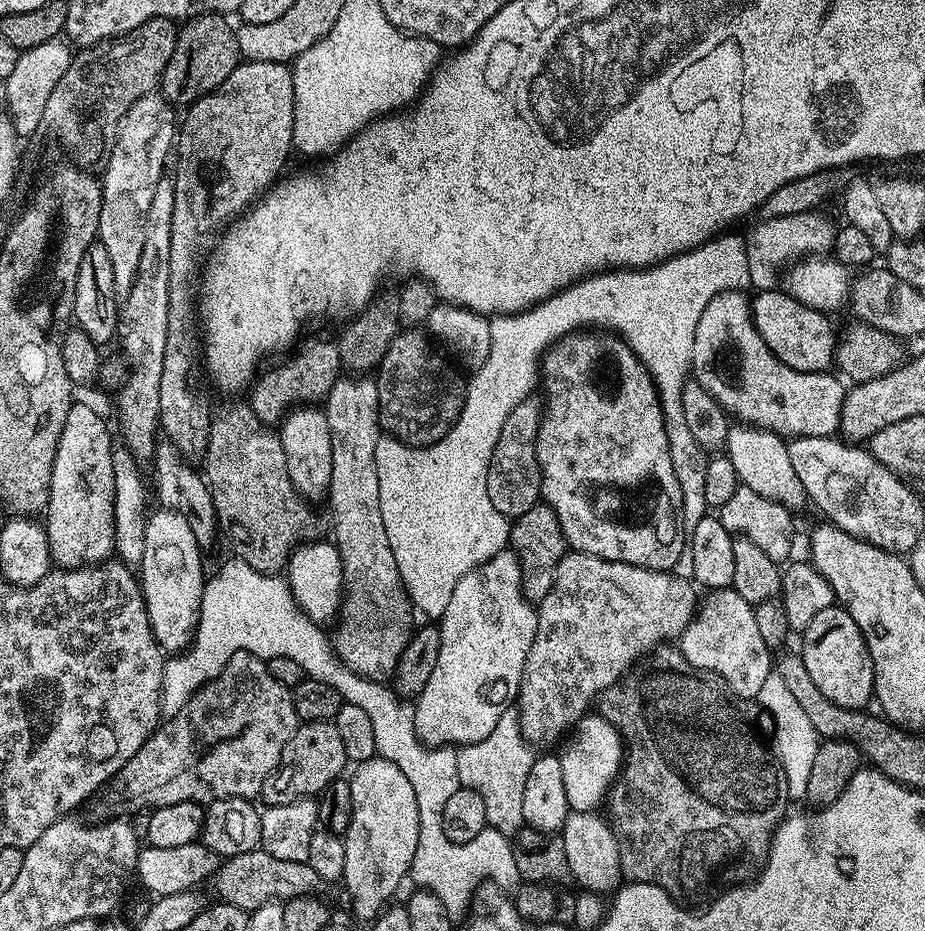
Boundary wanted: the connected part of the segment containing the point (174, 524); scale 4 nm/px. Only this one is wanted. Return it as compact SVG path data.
M157 507L157 512L147 517L144 522L144 549L142 562L138 566L140 593L144 596L144 605L148 611L148 621L153 637L161 649L168 654L180 654L193 642L196 624L199 622L200 603L206 581L204 564L200 558L202 547L195 540L190 523L173 508Z

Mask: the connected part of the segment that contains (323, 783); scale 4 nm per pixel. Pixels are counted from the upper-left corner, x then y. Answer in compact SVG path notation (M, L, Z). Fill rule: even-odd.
M323 720L313 724L304 722L286 742L278 766L266 778L259 799L265 805L289 804L295 800L319 797L326 786L341 779L344 764L349 763L346 750L342 747L342 738L335 723Z

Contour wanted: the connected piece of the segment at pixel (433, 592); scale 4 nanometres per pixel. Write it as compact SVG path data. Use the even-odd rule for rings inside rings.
M811 211L802 212L794 215L784 215L776 219L768 219L759 221L757 227L749 234L746 244L735 232L724 232L719 236L713 237L700 247L692 248L690 251L683 252L680 255L672 256L668 260L664 260L660 264L652 265L643 269L608 269L607 272L597 272L592 276L585 276L581 280L577 280L568 288L555 292L554 295L548 296L547 299L541 300L532 308L528 308L525 312L509 312L507 316L493 316L490 320L490 354L486 358L483 365L475 369L476 377L470 380L466 388L464 398L464 408L460 412L460 417L456 419L456 425L453 426L448 433L437 444L430 444L427 448L411 448L409 444L404 444L401 440L395 440L393 436L381 435L378 442L378 450L374 450L374 462L378 466L378 502L382 510L382 526L386 526L386 538L390 542L390 550L394 550L394 562L398 562L398 574L400 582L405 592L408 594L409 601L417 613L420 612L429 621L439 621L441 616L446 614L446 606L450 606L450 598L454 594L454 586L458 586L458 582L462 582L462 578L466 578L466 574L470 574L470 570L474 570L479 564L485 564L490 558L494 558L498 553L505 551L510 544L510 520L509 517L503 516L502 513L494 507L494 502L490 502L488 497L488 471L490 470L490 458L494 454L494 446L498 442L498 434L502 434L502 425L505 424L506 418L510 418L510 410L514 410L514 406L518 406L518 402L529 399L533 395L532 387L537 387L538 377L542 372L542 357L547 353L553 344L561 341L566 336L571 336L575 331L581 331L585 328L599 328L617 334L621 340L624 340L639 359L644 363L648 372L652 376L652 381L656 384L658 395L662 401L664 410L664 425L666 426L666 438L670 446L670 462L674 466L674 478L678 478L678 490L682 490L682 527L685 533L691 534L694 526L698 526L698 522L702 522L702 518L709 511L706 502L706 466L710 459L707 451L701 450L698 442L694 442L694 434L690 434L690 426L686 422L686 410L682 406L682 390L690 383L690 373L692 370L692 358L694 348L694 337L698 328L698 321L702 318L702 313L706 306L718 294L724 291L741 291L747 289L750 280L753 289L759 291L769 291L775 284L776 270L783 269L786 265L803 258L812 258L822 256L829 253L834 242L835 227L820 216L821 213Z

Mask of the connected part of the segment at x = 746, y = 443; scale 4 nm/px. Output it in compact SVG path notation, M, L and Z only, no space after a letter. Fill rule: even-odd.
M734 424L727 432L725 453L734 463L734 470L740 478L743 487L757 491L764 498L787 506L789 510L796 510L804 502L803 488L794 471L789 458L787 441L775 432L752 425Z

